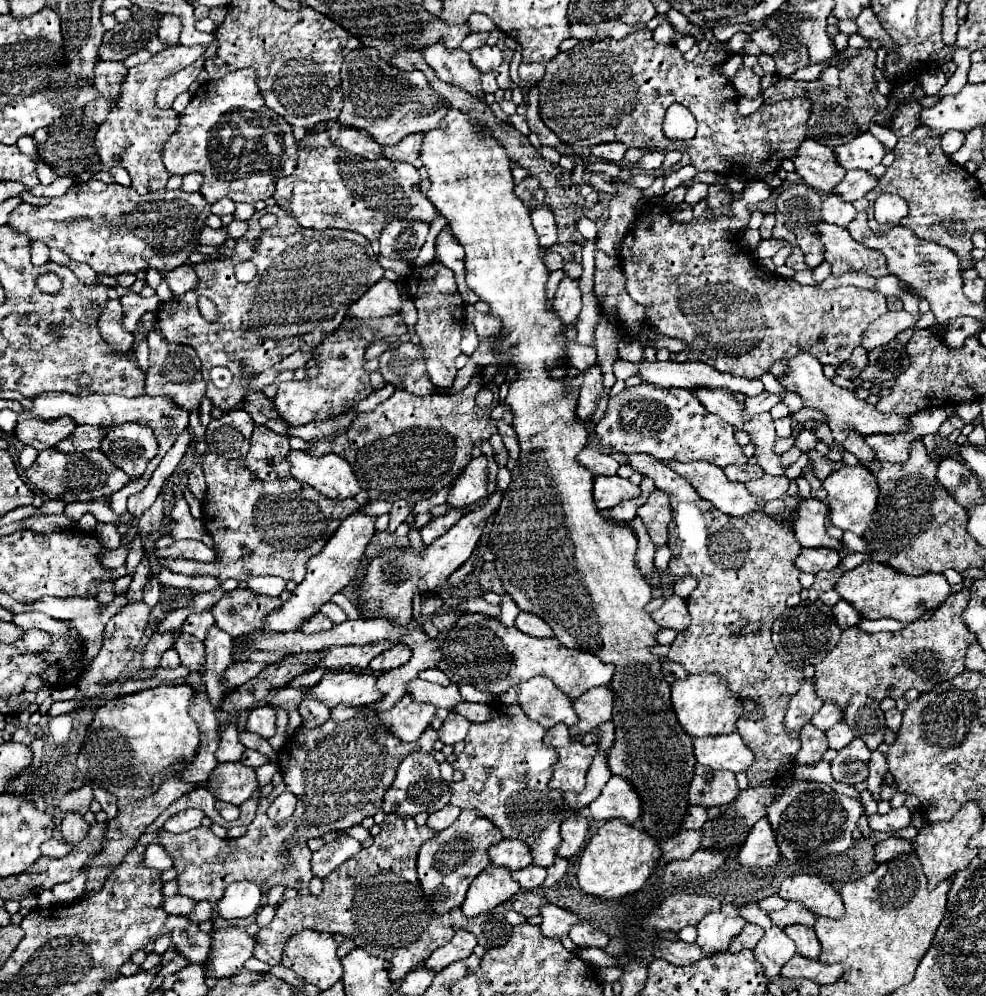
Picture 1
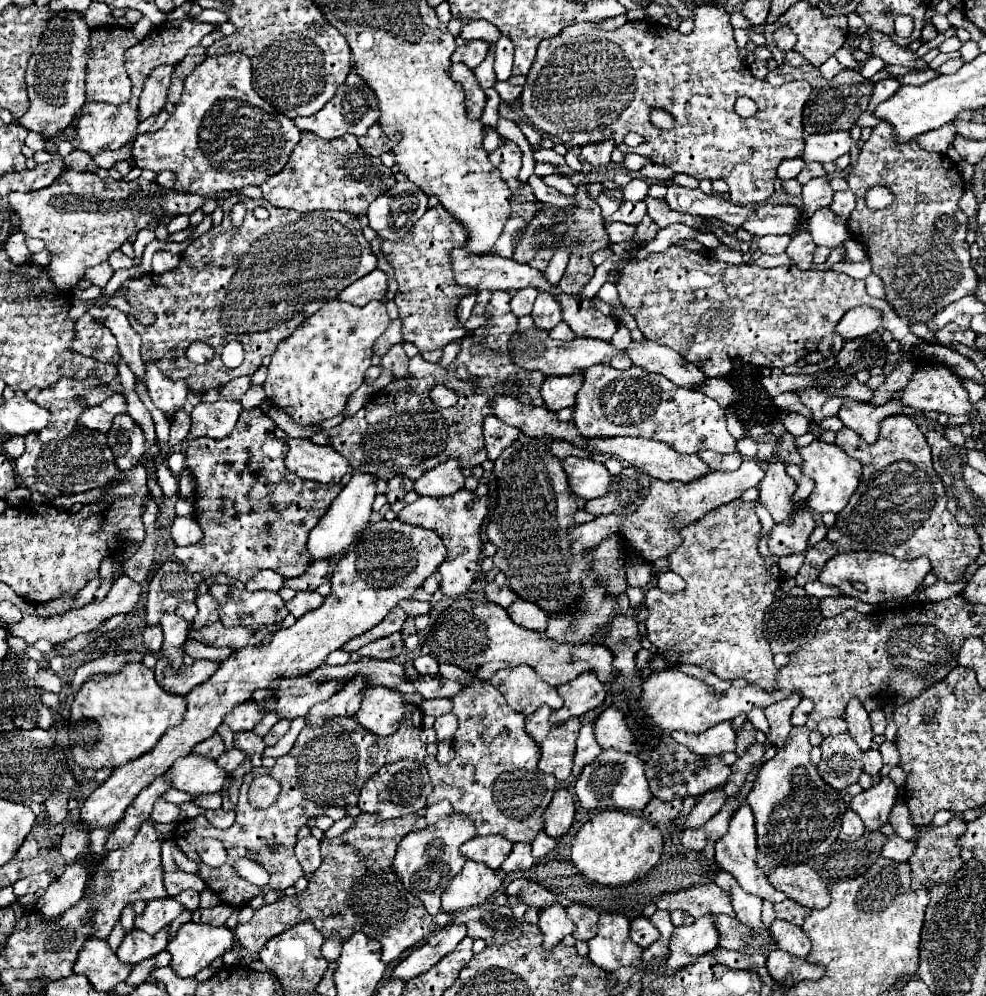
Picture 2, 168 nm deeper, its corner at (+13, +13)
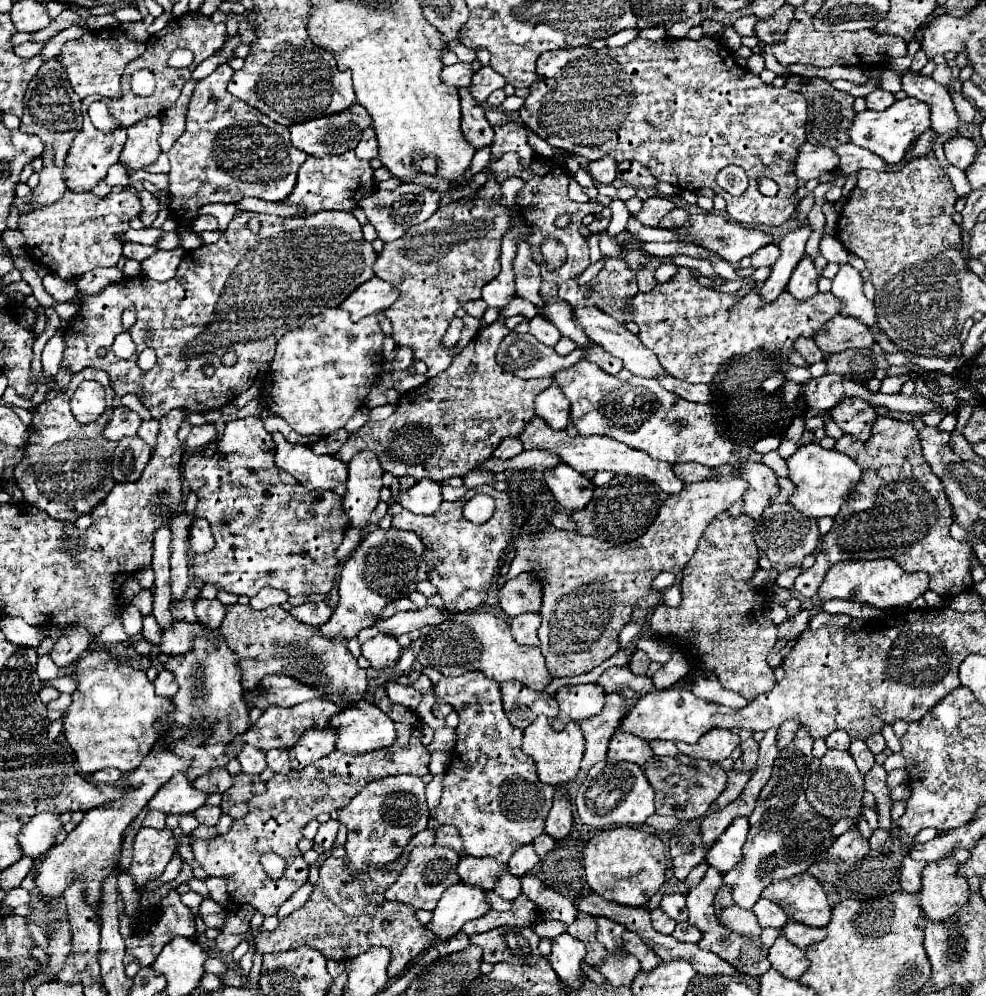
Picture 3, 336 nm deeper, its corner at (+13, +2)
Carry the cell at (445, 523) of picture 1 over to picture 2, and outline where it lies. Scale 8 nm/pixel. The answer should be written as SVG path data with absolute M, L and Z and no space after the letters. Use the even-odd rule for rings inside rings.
M459 490L447 498L431 498L431 496L421 496L417 502L407 504L401 514L399 520L407 522L407 524L415 524L421 528L429 528L441 534L441 538L445 540L447 555L445 560L439 566L439 572L443 574L441 580L441 592L445 596L459 596L465 594L475 578L477 572L477 564L479 564L479 556L481 556L481 526L483 518L487 514L487 506L489 506L489 496L477 498L475 502L473 492L469 490Z

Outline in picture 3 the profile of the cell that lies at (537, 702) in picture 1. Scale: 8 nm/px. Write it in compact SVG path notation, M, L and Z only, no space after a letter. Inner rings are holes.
M517 681L501 683L501 697L509 721L519 729L531 725L539 715L555 719L559 713L559 705L549 693L533 691L525 685L519 685Z

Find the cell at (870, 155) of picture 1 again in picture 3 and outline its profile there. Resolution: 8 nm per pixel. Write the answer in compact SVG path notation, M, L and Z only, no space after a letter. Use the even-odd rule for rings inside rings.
M803 143L799 149L799 155L795 159L795 175L797 175L797 179L803 179L803 181L819 179L823 173L835 171L837 163L839 163L839 159L833 153L833 149Z

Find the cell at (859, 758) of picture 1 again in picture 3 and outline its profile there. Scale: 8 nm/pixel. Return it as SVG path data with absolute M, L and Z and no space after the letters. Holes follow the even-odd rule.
M829 749L823 757L821 757L821 767L819 771L815 771L809 777L809 787L807 787L807 801L809 805L815 809L815 813L819 813L821 817L825 817L831 823L837 823L839 819L851 819L851 829L857 829L859 819L863 817L861 809L861 799L863 799L863 775L859 773L853 757L849 751L837 751L837 749Z

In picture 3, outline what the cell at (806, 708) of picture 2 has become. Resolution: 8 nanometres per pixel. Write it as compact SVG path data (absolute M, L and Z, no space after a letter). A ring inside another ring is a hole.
M787 721L787 723L783 723L783 725L777 729L777 747L779 747L779 749L783 749L785 745L791 743L791 739L795 737L799 725L801 725L799 721Z

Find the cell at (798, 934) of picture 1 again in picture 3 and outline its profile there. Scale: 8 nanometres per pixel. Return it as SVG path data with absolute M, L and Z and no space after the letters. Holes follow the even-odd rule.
M783 935L777 937L773 947L769 949L767 959L771 963L771 969L775 969L783 977L791 977L791 979L799 979L809 969L805 951L791 945Z

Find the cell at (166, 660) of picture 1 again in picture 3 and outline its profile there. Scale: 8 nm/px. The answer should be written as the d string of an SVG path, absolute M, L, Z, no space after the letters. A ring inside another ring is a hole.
M145 615L143 617L143 631L141 633L143 633L143 637L149 643L153 643L153 645L161 643L161 629L159 629L159 625L157 625L157 621L155 621L153 615Z

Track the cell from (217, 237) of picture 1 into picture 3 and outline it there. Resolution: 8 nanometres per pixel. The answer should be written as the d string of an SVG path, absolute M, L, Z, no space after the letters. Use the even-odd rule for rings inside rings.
M131 229L131 231L127 231L127 233L121 233L121 241L123 243L141 243L141 245L155 245L159 239L161 239L161 235L163 235L163 231L161 229L139 229L139 231L135 231L135 229Z

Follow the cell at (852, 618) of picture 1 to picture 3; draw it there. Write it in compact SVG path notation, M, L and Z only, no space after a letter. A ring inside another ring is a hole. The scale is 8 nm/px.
M821 611L809 621L809 627L815 631L815 629L819 629L823 625L841 625L841 627L845 627L849 623L851 623L851 617L847 617L847 615L831 615L831 613Z

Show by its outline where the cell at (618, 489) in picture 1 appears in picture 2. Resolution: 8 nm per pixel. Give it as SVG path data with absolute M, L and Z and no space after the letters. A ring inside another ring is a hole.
M575 456L563 460L563 470L569 476L569 484L573 492L585 500L603 496L609 490L613 478L603 464Z

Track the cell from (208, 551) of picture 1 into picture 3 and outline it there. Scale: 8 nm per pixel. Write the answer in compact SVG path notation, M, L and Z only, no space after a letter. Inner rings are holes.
M197 519L193 523L189 543L191 543L193 553L207 553L207 551L213 549L215 539L213 539L213 533L209 529L209 521L207 519Z

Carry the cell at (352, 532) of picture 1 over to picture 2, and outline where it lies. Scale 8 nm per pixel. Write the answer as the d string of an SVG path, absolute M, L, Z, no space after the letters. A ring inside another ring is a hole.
M353 470L353 476L351 476L349 484L343 486L339 496L331 502L327 514L319 520L319 524L309 534L307 552L311 556L311 564L317 562L317 560L337 556L337 554L345 554L349 550L349 546L355 542L357 534L369 522L373 500L375 500L375 478L371 478L371 474L363 474L363 472Z

